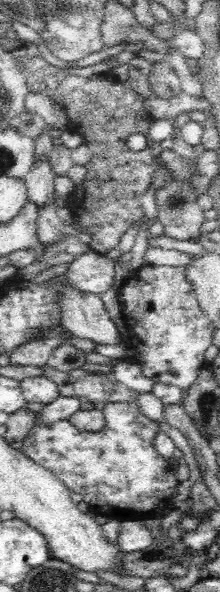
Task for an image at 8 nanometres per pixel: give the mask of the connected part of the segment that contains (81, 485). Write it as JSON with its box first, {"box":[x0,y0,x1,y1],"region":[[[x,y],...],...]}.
{"box":[20,402,179,520],"region":[[[134,402],[108,403],[105,413],[106,425],[97,432],[80,431],[66,419],[35,426],[28,432],[20,450],[33,462],[56,475],[71,492],[80,493],[96,515],[114,516],[118,520],[145,520],[167,513],[179,481],[172,465],[154,446],[153,439],[160,431],[160,425],[142,414],[140,407]]]}

